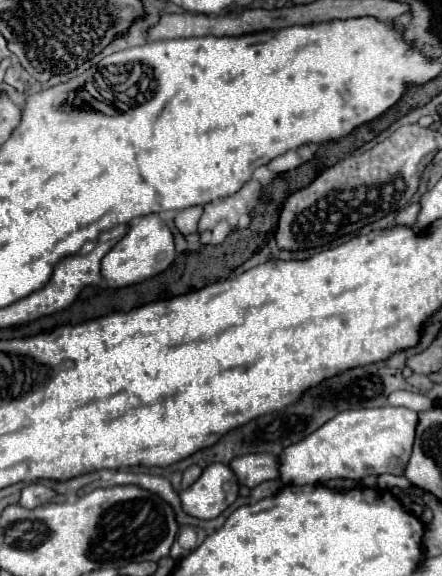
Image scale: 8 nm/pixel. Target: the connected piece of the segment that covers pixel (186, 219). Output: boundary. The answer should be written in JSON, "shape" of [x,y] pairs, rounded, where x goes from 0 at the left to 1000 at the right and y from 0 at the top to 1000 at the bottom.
{"shape":[[[446,356],[446,359],[423,359],[414,366],[400,366],[396,370],[396,394],[414,405],[414,408],[428,408],[428,405],[441,405],[446,401],[446,384],[459,370],[459,359]]]}

